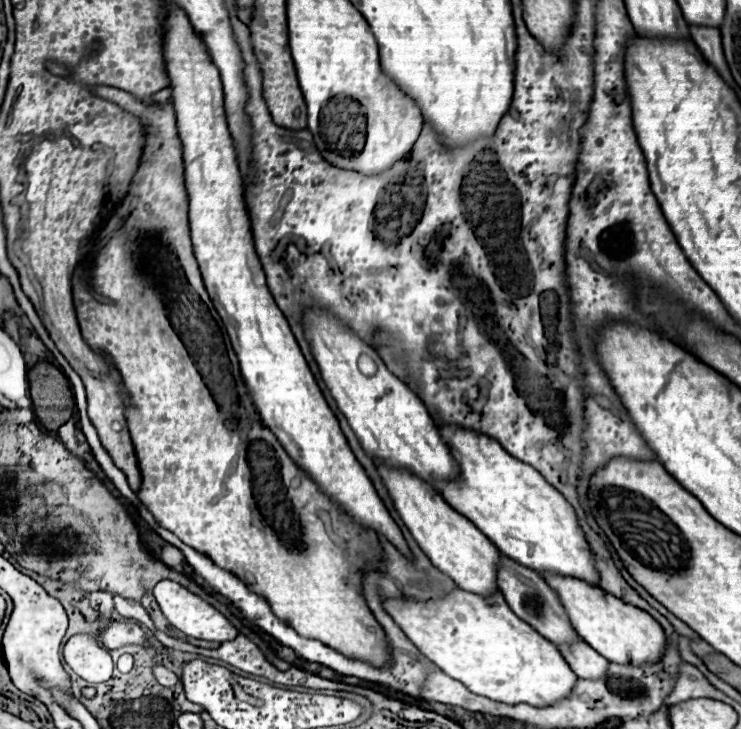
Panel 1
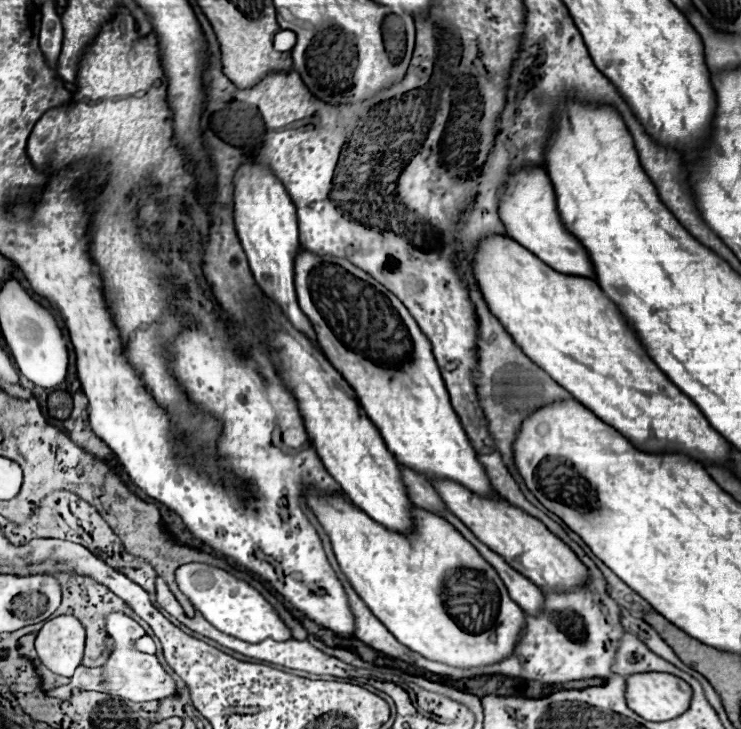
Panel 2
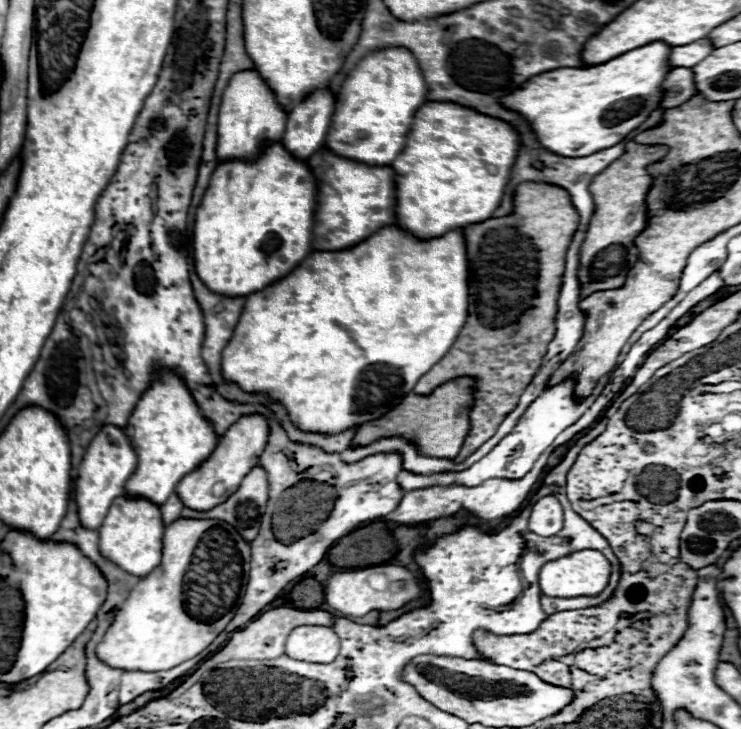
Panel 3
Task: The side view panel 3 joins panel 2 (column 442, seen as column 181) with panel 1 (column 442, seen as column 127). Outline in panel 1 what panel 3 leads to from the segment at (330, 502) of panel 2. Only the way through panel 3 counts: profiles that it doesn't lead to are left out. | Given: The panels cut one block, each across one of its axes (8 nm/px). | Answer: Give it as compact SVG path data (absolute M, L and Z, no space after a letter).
M456 590L444 600L384 600L384 608L428 660L478 696L486 696L508 706L532 704L534 708L544 708L566 700L578 682L578 676L568 668L568 662L562 658L558 648L544 640L544 636L540 636L530 624L524 624L524 620L508 608L502 594L492 596L492 600L484 600L482 596L472 596L472 592Z

